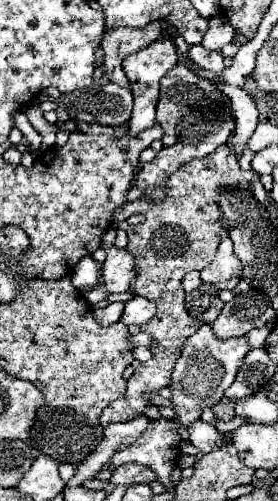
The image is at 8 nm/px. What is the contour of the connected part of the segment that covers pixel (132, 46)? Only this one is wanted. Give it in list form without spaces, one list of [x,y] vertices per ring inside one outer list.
[[[158,21],[148,23],[142,29],[108,29],[102,37],[102,43],[100,43],[104,49],[106,77],[116,85],[130,89],[128,77],[122,69],[124,57],[148,47],[160,35],[162,35],[162,27]]]

